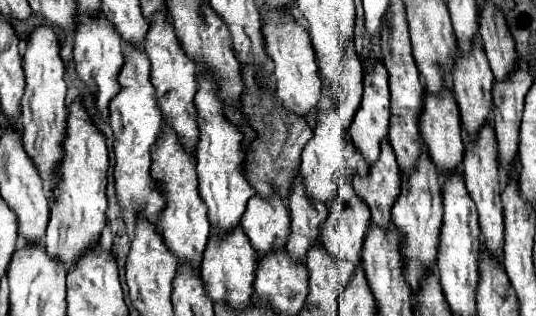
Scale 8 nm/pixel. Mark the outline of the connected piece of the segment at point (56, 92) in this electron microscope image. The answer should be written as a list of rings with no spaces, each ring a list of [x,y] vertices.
[[[42,25],[36,27],[28,35],[26,51],[22,55],[24,67],[24,97],[22,97],[22,131],[24,131],[24,147],[32,157],[34,165],[40,171],[44,181],[44,189],[54,199],[54,183],[56,183],[56,165],[62,159],[62,139],[66,133],[66,81],[64,81],[64,63],[60,59],[60,45],[56,33]]]

